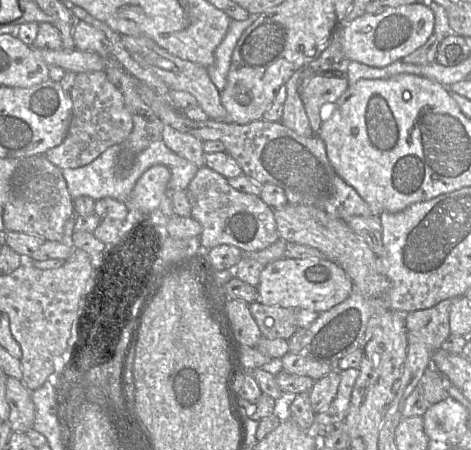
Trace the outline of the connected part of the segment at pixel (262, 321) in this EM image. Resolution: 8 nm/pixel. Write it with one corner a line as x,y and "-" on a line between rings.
255,301
249,304
249,310
265,338
289,340
299,329
297,309
268,306

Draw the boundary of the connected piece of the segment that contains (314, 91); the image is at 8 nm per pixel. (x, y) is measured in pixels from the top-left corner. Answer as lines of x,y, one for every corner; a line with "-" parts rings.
315,74
308,81
302,82
300,94
310,127
317,135
322,124
320,109
326,104
333,104
348,88
346,76
326,76

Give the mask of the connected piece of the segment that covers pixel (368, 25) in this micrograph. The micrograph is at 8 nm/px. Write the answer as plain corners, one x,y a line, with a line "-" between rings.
428,2
389,8
380,14
363,14
338,30
338,39
344,56
350,61
382,68
405,56
426,43
434,33
435,19

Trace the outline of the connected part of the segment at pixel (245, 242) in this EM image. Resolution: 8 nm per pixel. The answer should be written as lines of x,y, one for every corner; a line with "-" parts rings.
206,165
198,168
185,191
191,206
191,217
202,227
199,236
202,251
226,244
238,247
243,253
252,253
278,240
273,209
259,196
234,189
224,176

